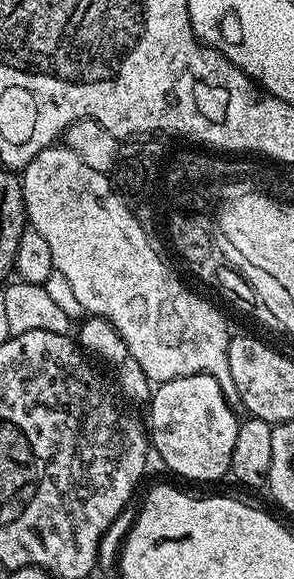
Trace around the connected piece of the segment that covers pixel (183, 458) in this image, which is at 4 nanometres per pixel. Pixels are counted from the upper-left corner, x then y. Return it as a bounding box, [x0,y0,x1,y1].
[149,374,240,482]

